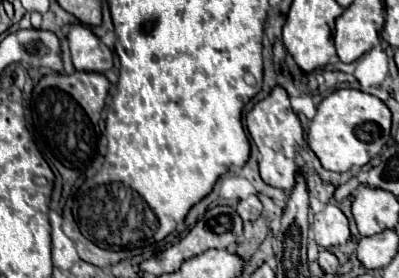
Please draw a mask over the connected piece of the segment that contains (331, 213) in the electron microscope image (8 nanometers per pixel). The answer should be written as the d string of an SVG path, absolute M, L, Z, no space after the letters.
M326 204L326 208L314 216L316 244L322 248L330 248L330 246L346 244L348 238L350 238L348 218L344 216L344 212L338 206Z

